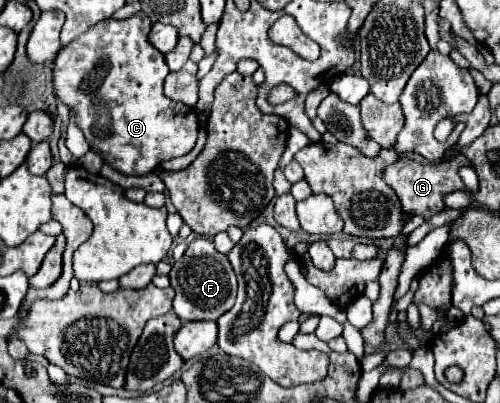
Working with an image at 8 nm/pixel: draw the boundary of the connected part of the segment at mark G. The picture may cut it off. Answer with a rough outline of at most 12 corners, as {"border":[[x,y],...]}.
{"border":[[398,157],[382,171],[404,215],[428,221],[444,195],[466,189],[458,175],[470,161],[420,163]]}

